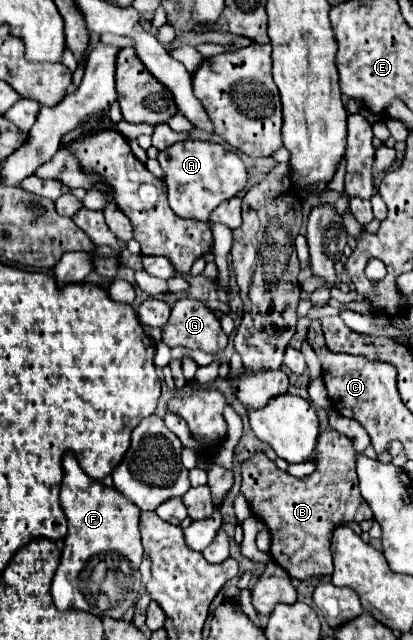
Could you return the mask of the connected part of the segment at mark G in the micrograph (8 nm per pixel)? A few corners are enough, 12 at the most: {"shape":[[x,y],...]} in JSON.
{"shape":[[205,302],[173,304],[161,334],[169,348],[219,354],[227,334]]}

